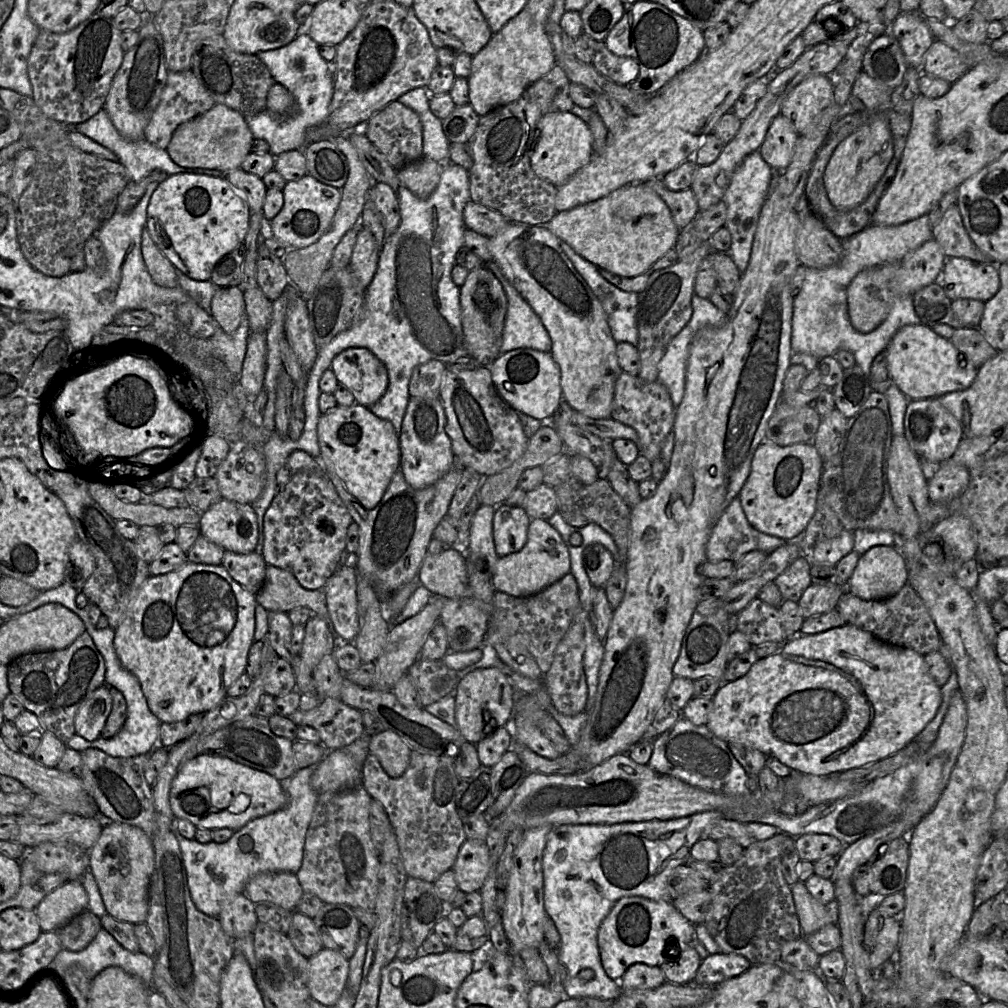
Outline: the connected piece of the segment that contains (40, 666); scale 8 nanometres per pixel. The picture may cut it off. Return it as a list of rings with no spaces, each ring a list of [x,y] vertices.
[[[87,631],[64,649],[22,654],[13,659],[7,667],[10,692],[20,700],[25,710],[38,718],[46,731],[53,733],[65,744],[76,733],[74,720],[77,711],[97,688],[105,684],[104,658]]]

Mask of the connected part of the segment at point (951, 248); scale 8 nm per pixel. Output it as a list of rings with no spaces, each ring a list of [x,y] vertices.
[[[957,205],[945,211],[941,221],[933,228],[933,238],[941,246],[946,258],[965,258],[978,263],[992,263],[971,240]]]

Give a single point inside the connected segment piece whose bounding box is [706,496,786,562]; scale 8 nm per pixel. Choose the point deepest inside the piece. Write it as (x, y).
(732, 537)

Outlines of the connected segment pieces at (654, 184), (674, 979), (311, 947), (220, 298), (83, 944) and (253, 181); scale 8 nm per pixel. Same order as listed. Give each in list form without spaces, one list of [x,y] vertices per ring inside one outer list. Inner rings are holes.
[[[662,178],[649,179],[644,184],[666,203],[679,229],[688,226],[699,214],[700,210],[691,187],[682,191],[672,191],[665,186]]]
[[[684,944],[680,952],[673,950],[665,954],[662,950],[662,958],[659,967],[666,981],[679,984],[691,983],[702,961],[697,950],[690,944]]]
[[[298,911],[293,912],[287,935],[296,950],[308,959],[324,948],[313,919]]]
[[[219,287],[211,302],[210,314],[223,331],[234,333],[246,315],[244,292],[239,287]]]
[[[85,910],[57,930],[62,947],[71,951],[86,948],[102,929],[98,916]]]
[[[241,168],[230,171],[225,178],[244,197],[250,212],[262,213],[267,188],[261,178]]]

